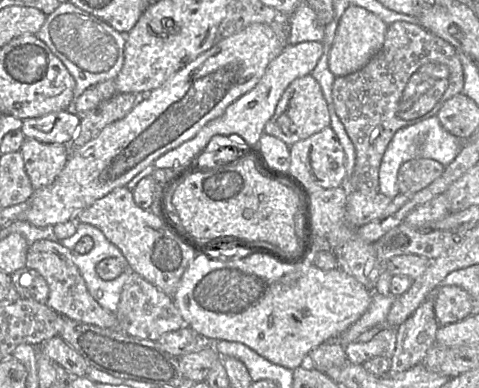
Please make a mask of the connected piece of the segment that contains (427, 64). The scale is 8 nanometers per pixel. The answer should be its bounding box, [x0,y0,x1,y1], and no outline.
[332,21,463,194]

